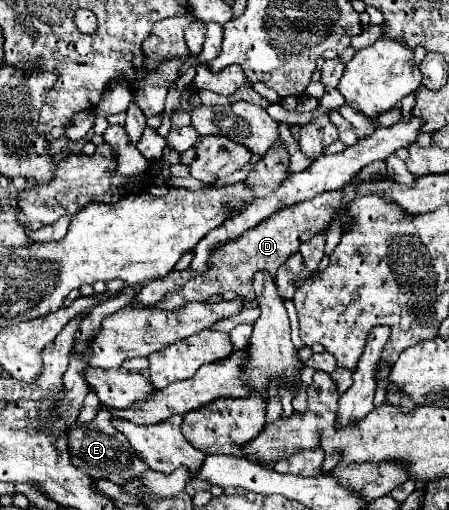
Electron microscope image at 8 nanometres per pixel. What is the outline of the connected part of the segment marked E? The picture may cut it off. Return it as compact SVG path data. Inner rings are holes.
M100 406L96 412L96 418L88 424L76 420L76 424L66 434L68 434L68 452L72 458L72 464L78 470L86 472L96 482L110 480L114 484L126 484L128 480L148 470L148 466L136 456L128 438L110 426L110 410L106 406Z

